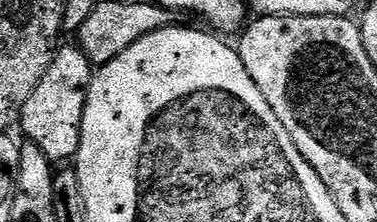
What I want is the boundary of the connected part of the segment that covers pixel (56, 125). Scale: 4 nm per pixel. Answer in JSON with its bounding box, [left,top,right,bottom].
[19,44,95,164]

